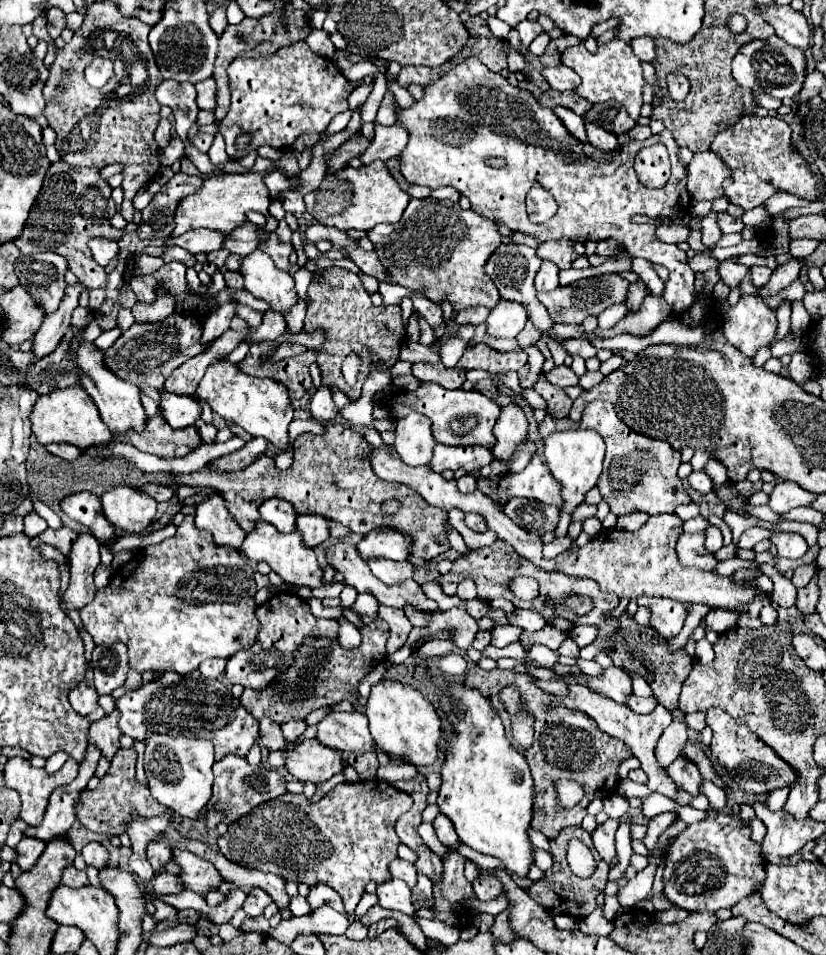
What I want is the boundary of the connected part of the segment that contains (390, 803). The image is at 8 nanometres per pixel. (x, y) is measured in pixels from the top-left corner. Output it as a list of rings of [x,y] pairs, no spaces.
[[[380,780],[338,784],[316,804],[312,804],[304,794],[288,792],[284,796],[278,796],[276,800],[268,800],[256,806],[252,812],[248,812],[248,816],[242,816],[234,824],[230,824],[228,832],[224,836],[218,836],[218,848],[222,856],[240,866],[272,872],[282,876],[284,880],[304,882],[308,886],[326,884],[334,888],[344,898],[348,916],[354,918],[354,908],[364,894],[364,886],[370,880],[374,880],[376,884],[390,880],[388,864],[396,858],[396,848],[400,844],[400,838],[394,832],[394,824],[398,816],[402,816],[402,812],[408,812],[410,808],[412,798],[406,792],[400,792],[392,784]]]

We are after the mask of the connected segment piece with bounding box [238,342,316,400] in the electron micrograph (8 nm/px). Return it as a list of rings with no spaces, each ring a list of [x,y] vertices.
[[[258,342],[250,344],[248,356],[238,364],[242,372],[248,372],[258,378],[272,378],[280,384],[284,384],[290,392],[290,398],[300,400],[306,390],[312,386],[310,384],[310,364],[316,362],[316,350],[314,352],[304,352],[292,358],[286,358],[276,364],[262,364],[260,358],[266,356],[272,350],[272,342]]]

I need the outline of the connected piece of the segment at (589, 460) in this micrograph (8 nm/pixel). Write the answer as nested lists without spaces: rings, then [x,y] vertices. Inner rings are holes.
[[[566,430],[566,432],[554,432],[546,438],[546,450],[544,450],[546,466],[562,486],[560,496],[564,500],[560,508],[560,522],[556,528],[558,538],[568,532],[568,524],[572,522],[572,512],[584,502],[586,492],[596,486],[598,476],[602,472],[604,448],[606,448],[604,440],[594,430]]]

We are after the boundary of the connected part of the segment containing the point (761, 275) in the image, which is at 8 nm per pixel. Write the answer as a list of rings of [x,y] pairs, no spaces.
[[[754,266],[754,268],[750,268],[750,276],[752,276],[752,280],[754,280],[754,286],[764,286],[768,280],[770,280],[770,274],[772,274],[772,270],[770,268],[762,268],[762,266]]]

